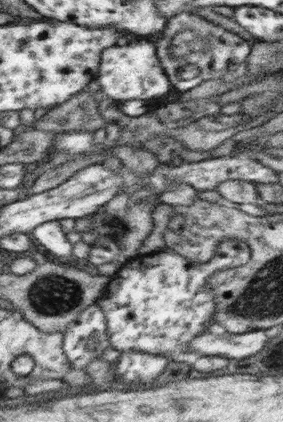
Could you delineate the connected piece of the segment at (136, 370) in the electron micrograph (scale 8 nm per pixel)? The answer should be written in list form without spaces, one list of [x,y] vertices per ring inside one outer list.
[[[125,351],[122,353],[117,369],[127,381],[149,385],[157,381],[169,367],[169,359],[163,355],[151,355],[141,351]]]

